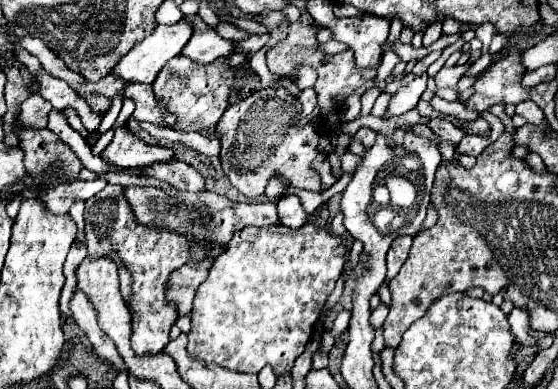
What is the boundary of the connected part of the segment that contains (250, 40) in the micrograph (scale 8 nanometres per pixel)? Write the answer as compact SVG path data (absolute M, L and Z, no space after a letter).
M266 32L266 34L250 34L246 40L234 42L234 46L236 46L236 52L244 52L244 54L250 58L250 56L256 54L268 40L270 40L270 34L268 34L268 32Z

